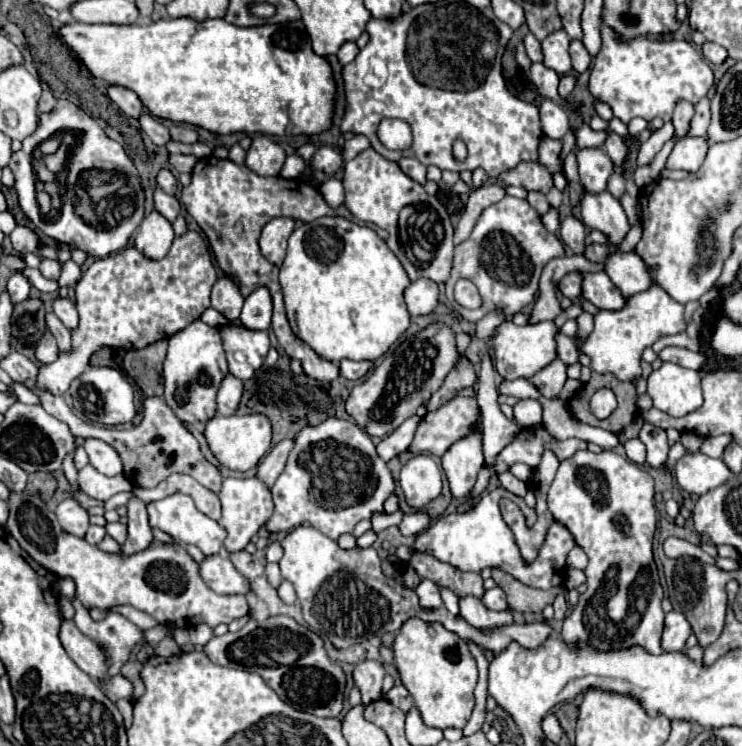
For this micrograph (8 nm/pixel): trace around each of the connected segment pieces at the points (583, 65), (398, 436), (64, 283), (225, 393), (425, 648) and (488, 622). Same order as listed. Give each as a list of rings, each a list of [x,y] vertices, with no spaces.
[[[573,39],[573,41],[571,41],[571,47],[569,47],[569,53],[571,53],[571,61],[573,61],[573,71],[575,71],[575,73],[583,73],[585,69],[589,69],[591,57],[589,57],[589,53],[587,53],[587,49],[583,47],[581,41]]]
[[[417,415],[409,417],[407,421],[403,421],[391,435],[387,435],[376,446],[377,453],[385,462],[407,450],[413,441],[413,437],[415,437],[419,421],[421,421],[421,417],[417,417]]]
[[[73,259],[65,261],[61,267],[61,277],[59,277],[59,285],[61,287],[71,287],[77,283],[77,279],[81,277],[81,269],[75,265]]]
[[[229,373],[221,381],[221,387],[219,387],[219,393],[217,393],[217,411],[221,415],[233,415],[237,405],[239,405],[241,393],[243,393],[243,381]]]
[[[411,617],[401,625],[393,641],[393,653],[401,681],[411,693],[415,707],[421,711],[425,725],[463,729],[475,705],[473,689],[477,685],[477,667],[475,659],[467,655],[467,641],[447,631],[441,623],[427,623],[419,617]]]
[[[465,595],[459,597],[459,609],[461,609],[461,617],[467,619],[467,623],[471,623],[473,627],[499,627],[503,623],[513,623],[511,611],[491,611],[483,605],[483,601],[479,597],[473,595]]]

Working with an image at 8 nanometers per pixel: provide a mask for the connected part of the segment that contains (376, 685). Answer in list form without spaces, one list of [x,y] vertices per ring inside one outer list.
[[[363,661],[357,663],[353,669],[353,685],[361,691],[363,705],[377,701],[381,697],[381,683],[383,683],[383,663],[379,661]]]

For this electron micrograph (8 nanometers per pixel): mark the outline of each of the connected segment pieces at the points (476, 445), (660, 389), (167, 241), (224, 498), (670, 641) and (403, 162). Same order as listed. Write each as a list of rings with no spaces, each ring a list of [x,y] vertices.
[[[473,429],[447,449],[443,455],[443,469],[455,499],[463,499],[471,491],[483,465],[483,433],[479,429]]]
[[[663,363],[647,381],[647,395],[653,399],[653,407],[671,417],[683,417],[703,405],[701,377],[693,369],[677,363]]]
[[[151,211],[137,229],[135,247],[149,259],[161,259],[167,255],[173,237],[171,223],[159,211]]]
[[[229,477],[229,479],[223,481],[223,487],[219,491],[219,499],[221,499],[221,505],[223,505],[223,517],[219,519],[219,525],[227,529],[225,551],[227,553],[239,553],[247,547],[251,537],[271,517],[271,511],[273,511],[271,491],[257,477],[249,477],[249,479]]]
[[[677,611],[667,613],[663,639],[661,639],[663,651],[683,651],[685,641],[691,633],[693,633],[693,629],[691,629],[691,625],[683,613],[677,613]]]
[[[403,157],[403,159],[399,159],[397,161],[399,163],[399,167],[401,167],[401,171],[405,173],[405,175],[409,175],[413,181],[417,181],[417,183],[425,183],[425,165],[423,163],[419,163],[417,159],[411,159],[411,157]]]

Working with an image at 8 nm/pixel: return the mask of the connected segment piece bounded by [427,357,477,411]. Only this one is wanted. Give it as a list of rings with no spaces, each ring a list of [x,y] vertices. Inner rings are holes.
[[[461,357],[461,359],[457,361],[457,365],[449,371],[449,375],[445,377],[443,385],[431,395],[431,399],[429,399],[429,403],[427,403],[427,409],[429,409],[429,411],[439,409],[443,403],[451,401],[463,387],[469,387],[469,385],[473,385],[475,381],[477,381],[477,375],[475,375],[475,371],[473,371],[471,361],[469,361],[467,357]]]

